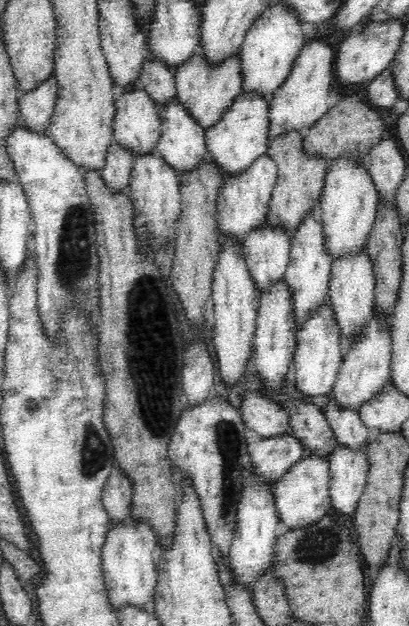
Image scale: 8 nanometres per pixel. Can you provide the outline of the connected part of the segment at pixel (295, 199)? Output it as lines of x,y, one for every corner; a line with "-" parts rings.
300,128
289,129
274,136
268,144
267,154
276,160
278,177
275,181
267,220
274,225
285,224
291,238
299,222
309,216
309,212
320,206
325,172
329,162
319,153
308,153
304,149
304,131

